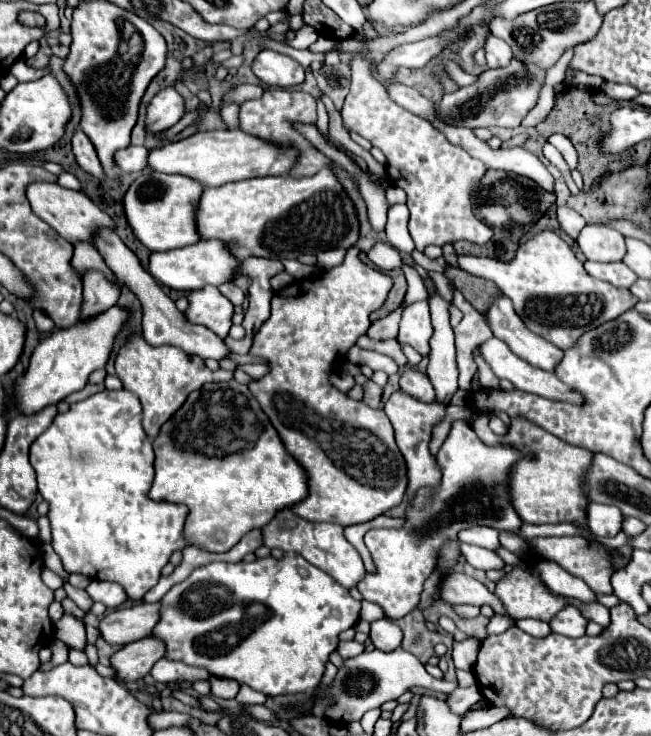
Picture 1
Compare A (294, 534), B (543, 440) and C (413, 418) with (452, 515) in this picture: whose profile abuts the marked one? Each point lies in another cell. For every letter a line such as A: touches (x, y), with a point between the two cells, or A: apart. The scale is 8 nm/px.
A: touches (360, 579)
B: touches (495, 444)
C: touches (430, 485)

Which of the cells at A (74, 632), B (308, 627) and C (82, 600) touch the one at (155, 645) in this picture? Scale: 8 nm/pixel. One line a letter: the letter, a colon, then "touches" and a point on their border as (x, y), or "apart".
A: apart
B: touches (163, 641)
C: apart

